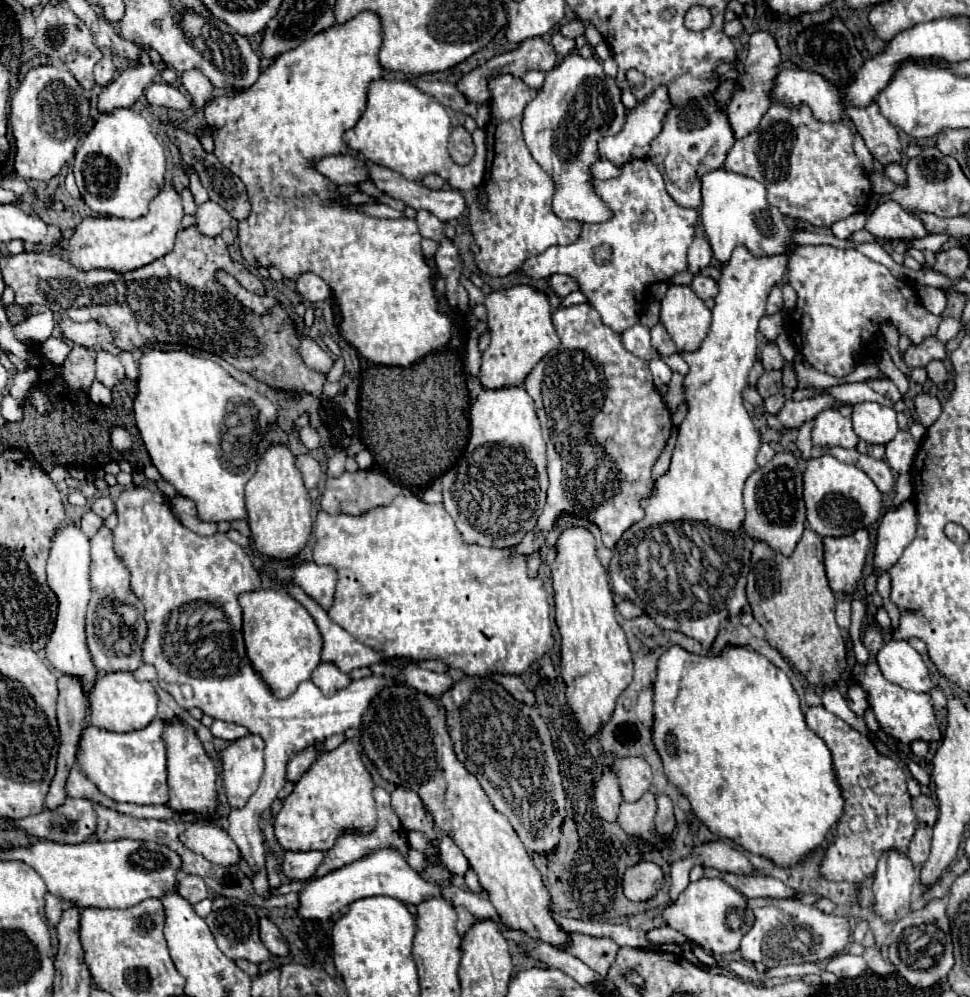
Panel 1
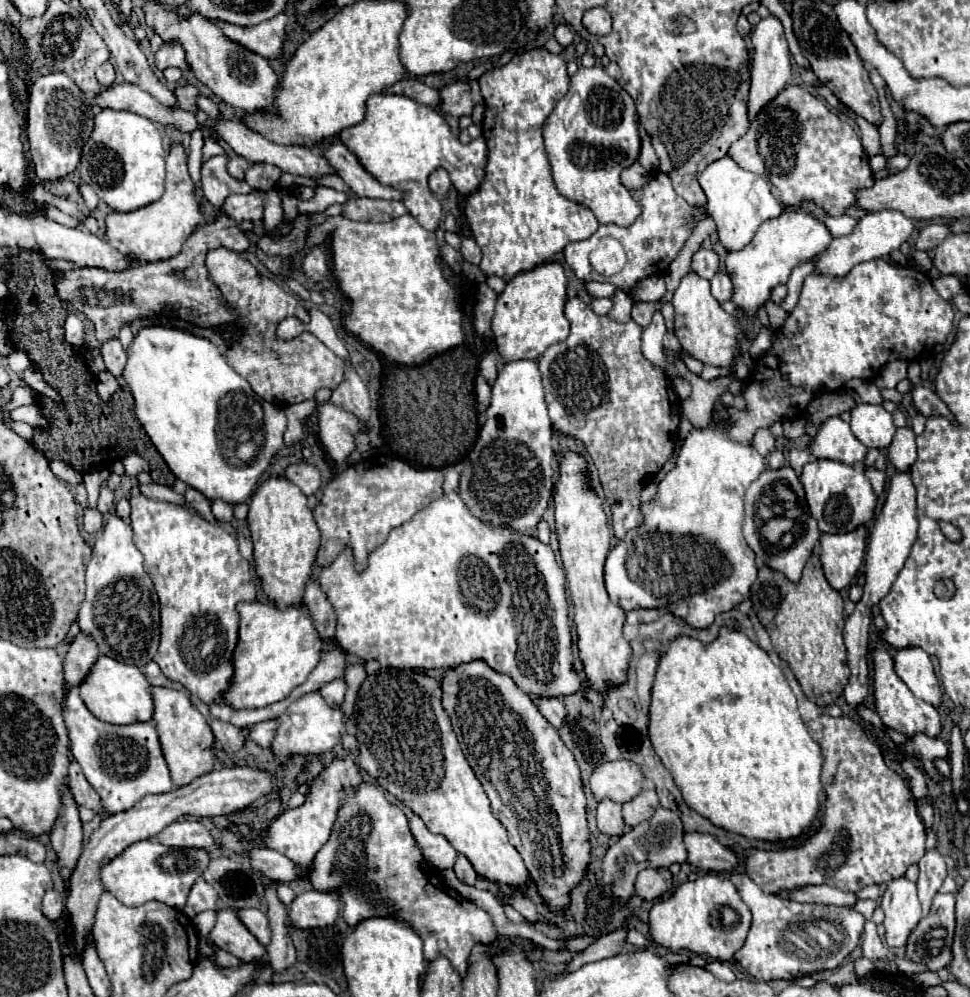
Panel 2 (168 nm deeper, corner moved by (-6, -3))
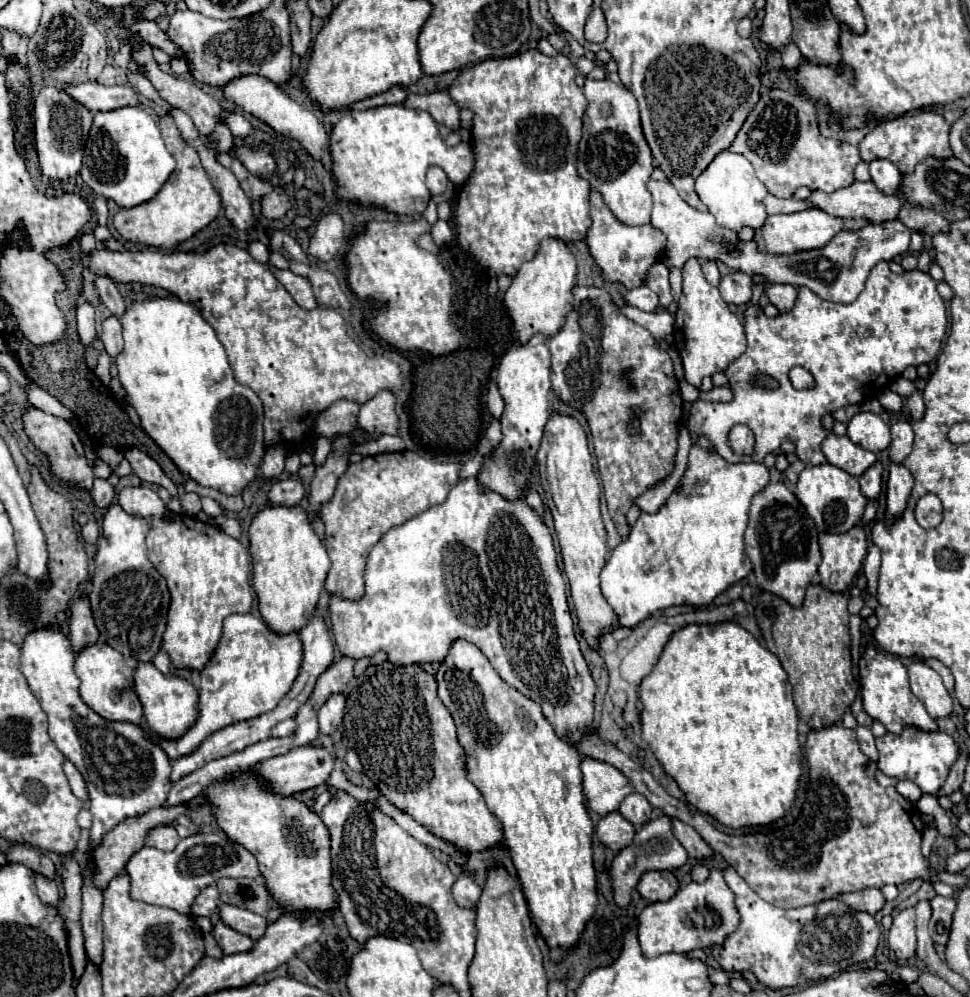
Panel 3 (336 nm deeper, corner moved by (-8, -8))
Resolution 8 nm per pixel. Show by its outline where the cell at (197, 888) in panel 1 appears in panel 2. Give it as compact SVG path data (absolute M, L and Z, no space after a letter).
M200 877L200 879L194 883L194 887L192 887L190 895L188 895L184 913L192 919L192 917L196 917L196 915L202 913L202 911L208 911L208 909L214 911L214 909L216 909L216 899L218 899L218 895L216 895L214 887Z

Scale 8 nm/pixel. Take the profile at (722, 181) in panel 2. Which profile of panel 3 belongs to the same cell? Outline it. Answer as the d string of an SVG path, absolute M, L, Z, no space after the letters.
M720 152L710 166L698 176L696 180L696 194L700 200L708 206L708 210L714 214L716 224L730 228L734 232L740 232L744 226L752 230L760 230L768 218L764 198L768 196L766 186L754 176L752 164L742 154L732 152Z

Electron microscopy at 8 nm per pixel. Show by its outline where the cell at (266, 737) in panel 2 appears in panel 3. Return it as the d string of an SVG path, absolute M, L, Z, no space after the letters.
M292 718L282 720L272 728L272 736L290 736L292 732L294 732L294 720Z

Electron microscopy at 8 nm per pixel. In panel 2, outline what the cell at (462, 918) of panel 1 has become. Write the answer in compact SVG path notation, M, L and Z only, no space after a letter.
M360 783L358 787L344 787L344 803L338 811L328 843L318 851L314 859L310 883L315 890L336 891L340 895L344 905L342 917L350 927L356 927L356 923L372 917L392 917L408 923L424 941L424 957L428 961L446 957L462 977L468 971L468 957L472 947L478 943L492 945L498 937L490 915L464 899L458 891L446 887L446 883L442 883L442 873L434 867L428 867L410 831L408 817L400 811L398 805L390 803L378 787L370 783Z

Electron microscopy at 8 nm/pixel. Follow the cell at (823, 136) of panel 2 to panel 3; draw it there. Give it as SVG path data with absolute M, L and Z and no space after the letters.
M778 88L762 92L758 104L754 106L742 130L738 132L734 144L730 146L730 152L742 154L754 166L756 176L768 188L768 192L778 198L790 198L798 186L806 186L810 190L820 190L820 192L836 192L840 188L846 188L854 182L856 164L862 162L858 146L852 146L848 142L838 142L834 138L826 138L820 134L816 108L810 100L806 100L802 94L792 94L788 90L778 90Z

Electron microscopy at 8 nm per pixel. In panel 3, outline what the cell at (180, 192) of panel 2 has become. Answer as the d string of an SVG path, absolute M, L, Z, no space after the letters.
M170 116L160 118L160 130L162 130L162 138L168 152L174 154L176 170L170 174L170 180L162 186L162 190L158 192L158 196L154 196L154 200L148 200L146 204L140 204L134 208L122 208L112 222L118 234L132 244L170 250L178 246L180 242L186 242L188 238L192 238L198 230L206 228L218 216L220 196L216 194L212 182L208 180L198 154L194 152L194 148L190 148L182 140Z

